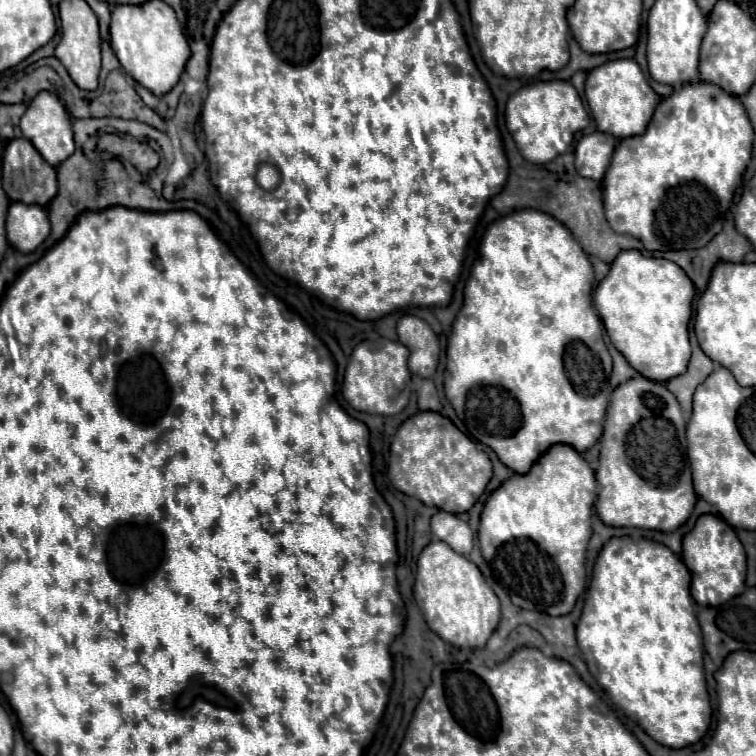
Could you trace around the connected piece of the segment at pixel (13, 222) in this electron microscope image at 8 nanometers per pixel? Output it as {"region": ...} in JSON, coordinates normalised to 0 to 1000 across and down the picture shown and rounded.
{"region":[[[17,267],[9,283],[9,315],[30,336],[44,333],[67,307],[62,278],[46,270]]]}

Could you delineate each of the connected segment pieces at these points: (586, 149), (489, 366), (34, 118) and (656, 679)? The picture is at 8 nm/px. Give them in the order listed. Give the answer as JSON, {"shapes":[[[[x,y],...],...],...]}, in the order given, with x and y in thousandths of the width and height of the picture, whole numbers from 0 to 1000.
{"shapes":[[[[784,175],[784,177],[771,180],[761,193],[763,230],[792,241],[806,220],[806,212],[808,212],[813,193],[816,193],[816,185],[808,177]]],[[[687,278],[676,280],[660,291],[655,291],[639,312],[636,341],[626,349],[623,368],[615,376],[615,399],[599,426],[599,442],[591,452],[591,487],[589,487],[589,524],[594,534],[602,540],[604,550],[615,561],[623,579],[636,587],[644,587],[657,606],[684,627],[697,627],[702,616],[731,590],[731,587],[753,587],[763,598],[779,595],[792,579],[798,569],[798,550],[803,540],[806,521],[811,519],[806,508],[808,495],[808,471],[798,452],[795,423],[784,410],[784,352],[779,339],[766,325],[766,320],[755,312],[755,307],[731,286],[710,278]]],[[[52,122],[41,138],[36,140],[36,148],[28,156],[28,175],[30,180],[49,196],[49,201],[67,217],[78,220],[83,212],[89,212],[99,201],[99,188],[97,188],[97,172],[94,172],[94,156],[86,148],[83,138],[78,130],[67,122]]],[[[808,712],[784,751],[784,765],[782,765],[782,775],[774,786],[774,802],[763,825],[763,854],[769,857],[769,865],[779,881],[779,889],[784,892],[784,897],[792,902],[792,907],[806,918],[806,923],[811,926],[811,931],[832,950],[843,952],[843,958],[874,987],[882,989],[906,989],[911,984],[925,981],[933,968],[938,966],[940,958],[940,931],[938,931],[938,918],[935,918],[935,905],[933,905],[933,889],[930,889],[930,849],[927,849],[927,831],[919,815],[919,802],[917,802],[917,791],[914,790],[914,759],[909,754],[906,746],[901,746],[901,741],[877,720],[864,717],[864,714],[845,714],[837,717],[835,712]]]]}

